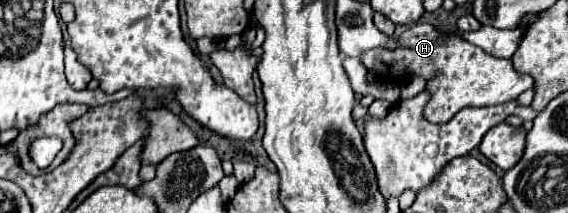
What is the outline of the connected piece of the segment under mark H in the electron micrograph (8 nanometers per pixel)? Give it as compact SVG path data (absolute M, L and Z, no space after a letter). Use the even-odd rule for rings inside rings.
M416 23L394 39L398 43L396 49L368 49L360 53L358 59L368 71L374 71L380 79L390 83L406 81L406 77L424 77L426 91L430 93L430 101L424 107L424 119L430 123L448 123L464 107L486 107L514 101L534 83L530 75L518 73L510 59L492 57L456 33L438 31L430 23Z

